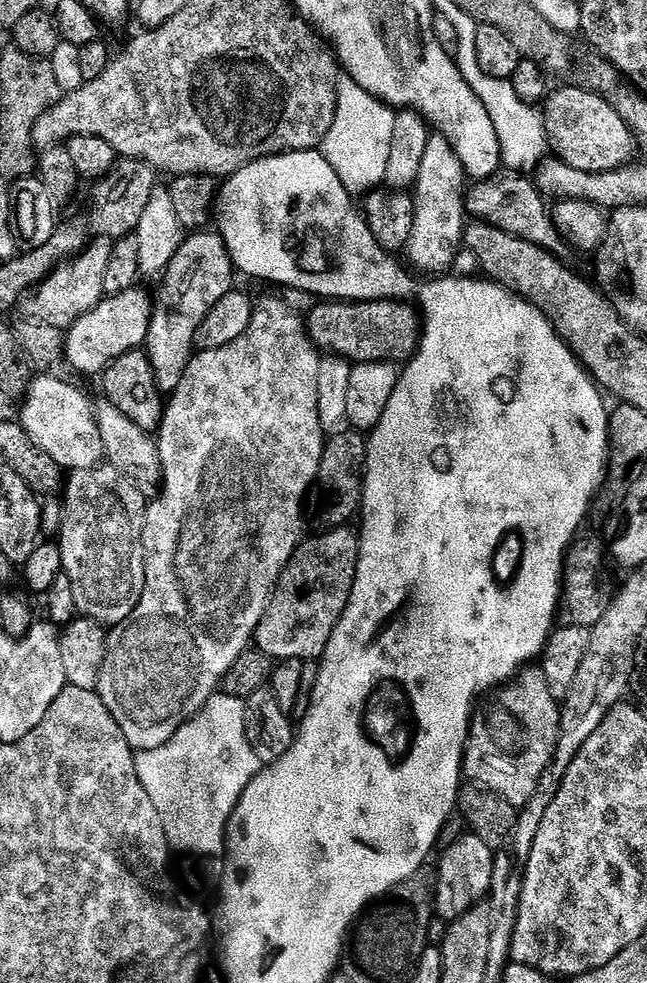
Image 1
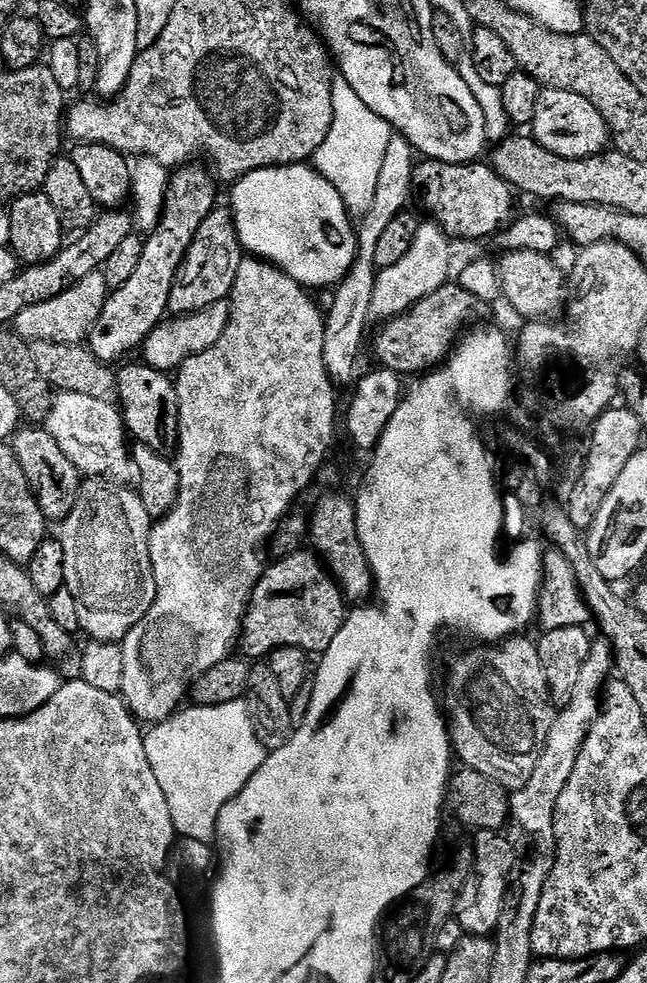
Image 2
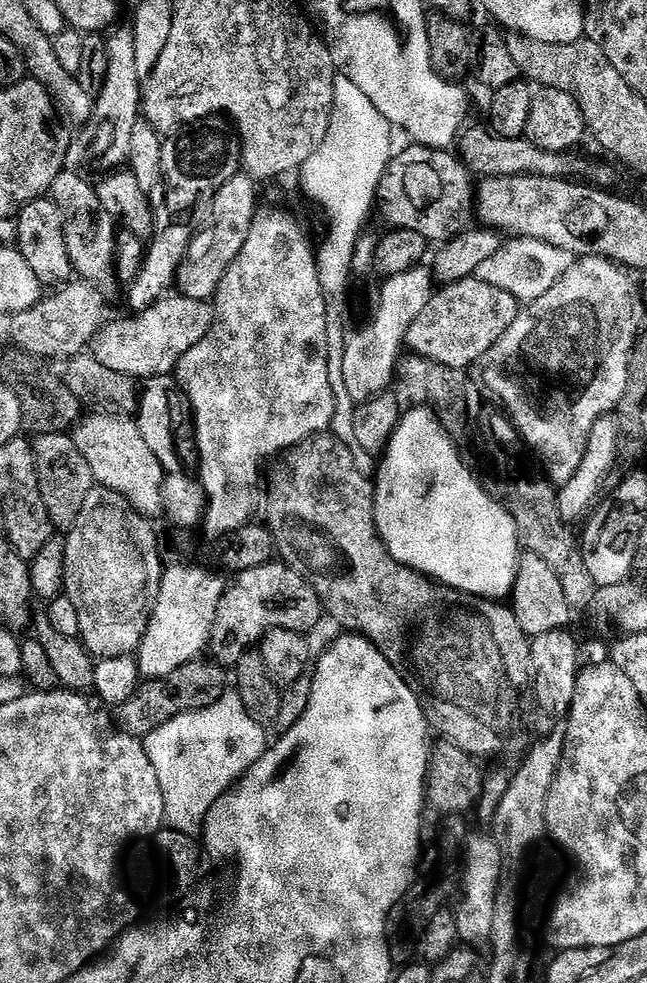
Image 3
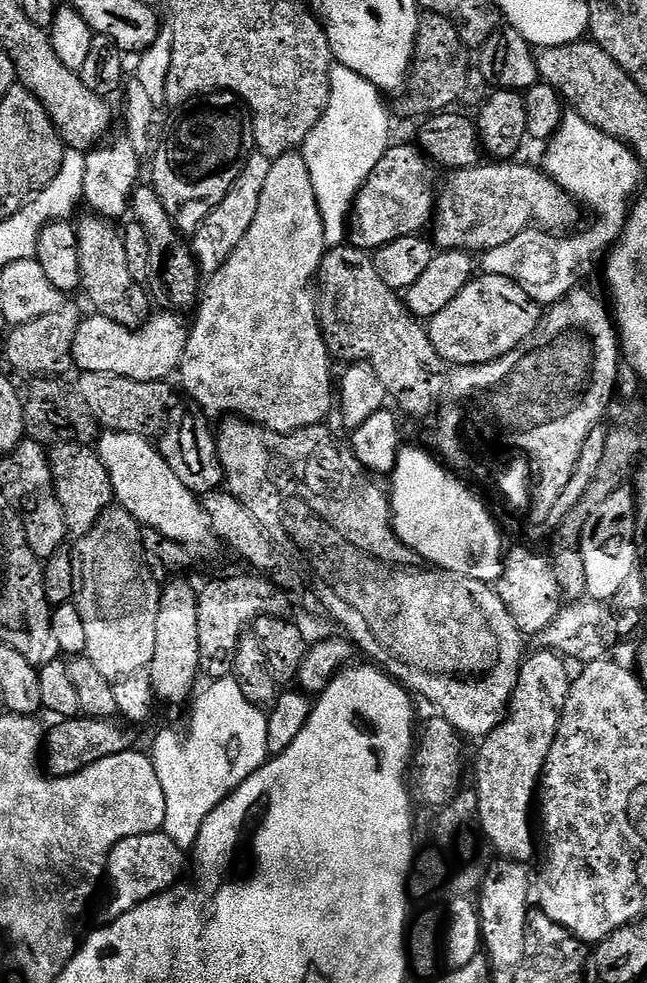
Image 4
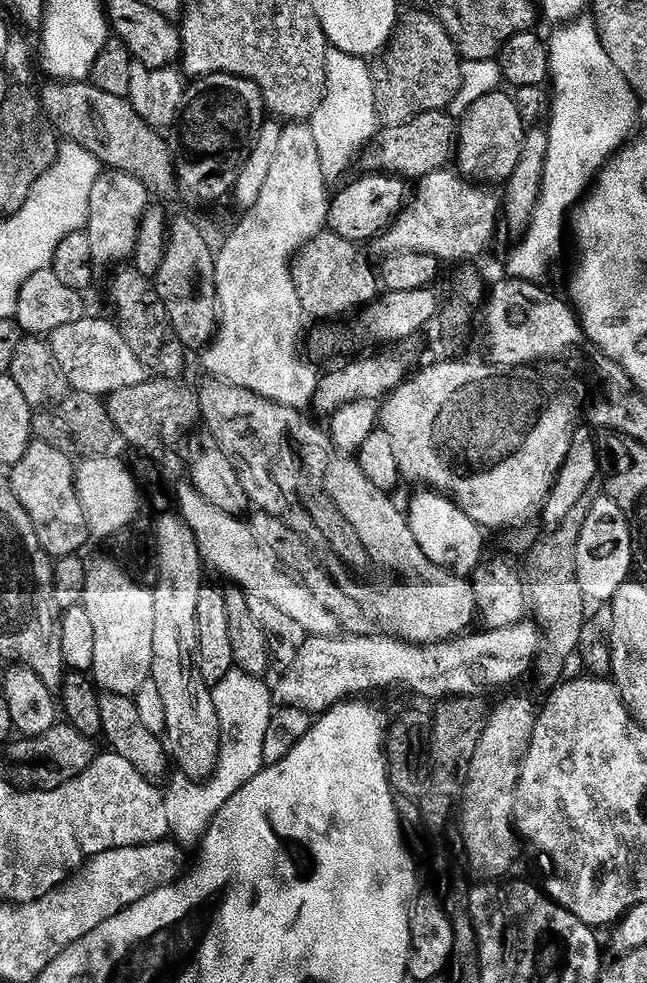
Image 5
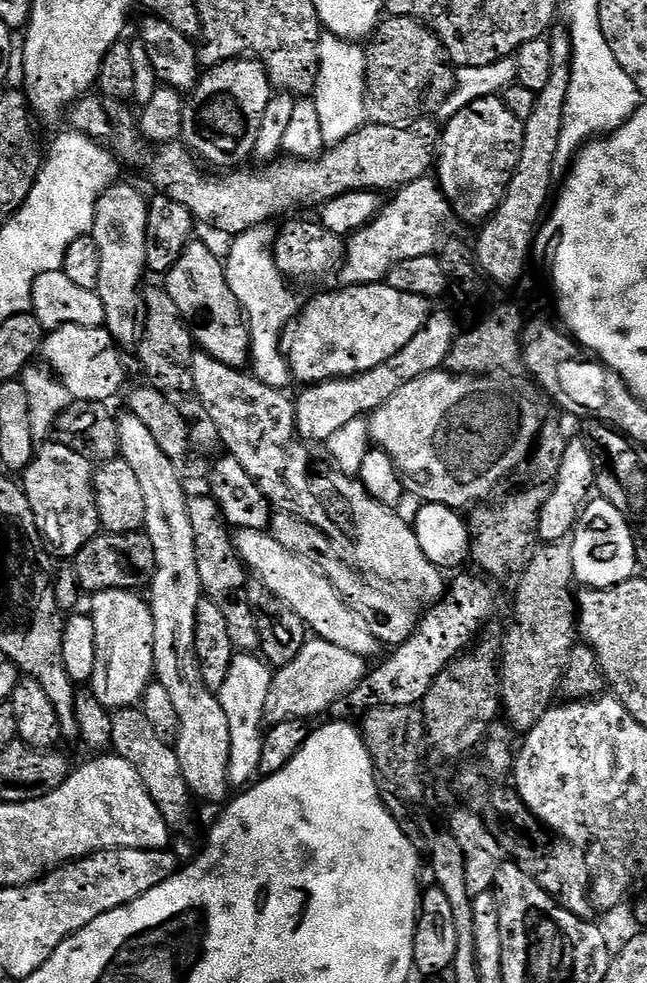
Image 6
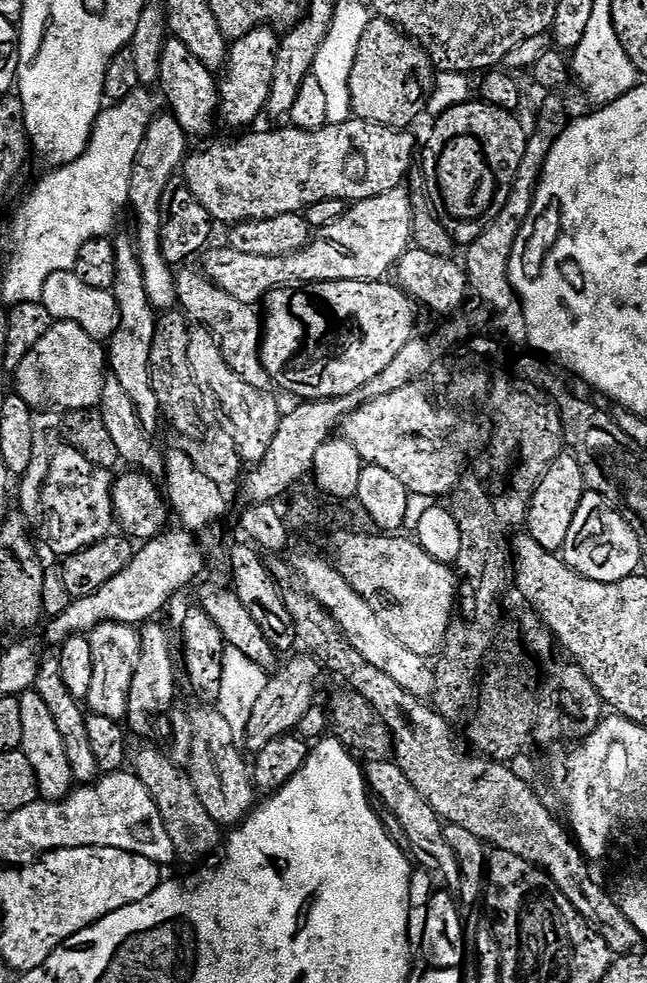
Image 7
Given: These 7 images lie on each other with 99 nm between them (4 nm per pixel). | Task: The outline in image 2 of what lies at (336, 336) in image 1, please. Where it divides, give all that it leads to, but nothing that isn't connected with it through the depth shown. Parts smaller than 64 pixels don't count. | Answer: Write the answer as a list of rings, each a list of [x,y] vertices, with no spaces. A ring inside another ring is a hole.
[[[458,282],[443,284],[441,288],[434,290],[434,294],[422,298],[414,307],[379,325],[380,333],[372,344],[376,351],[375,363],[381,368],[389,368],[401,374],[427,373],[448,359],[454,345],[473,323],[471,320],[479,314],[480,308],[482,301],[474,298],[474,294],[470,294],[468,290],[462,290]]]

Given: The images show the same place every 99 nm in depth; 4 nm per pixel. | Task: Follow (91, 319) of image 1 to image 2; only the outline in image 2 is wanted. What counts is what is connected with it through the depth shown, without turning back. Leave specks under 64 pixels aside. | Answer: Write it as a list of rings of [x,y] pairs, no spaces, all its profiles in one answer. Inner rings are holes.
[[[193,162],[171,173],[168,189],[164,194],[164,210],[160,221],[144,240],[141,261],[134,270],[133,277],[124,287],[115,289],[103,306],[99,319],[86,337],[91,353],[104,363],[143,345],[145,338],[167,315],[170,286],[184,263],[185,255],[198,234],[198,226],[217,207],[216,184],[213,173]]]

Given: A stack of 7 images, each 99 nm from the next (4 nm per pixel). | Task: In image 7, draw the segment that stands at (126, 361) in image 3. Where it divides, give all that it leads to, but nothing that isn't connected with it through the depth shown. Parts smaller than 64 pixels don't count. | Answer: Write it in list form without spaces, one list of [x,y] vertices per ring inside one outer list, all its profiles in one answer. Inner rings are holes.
[[[58,320],[50,330],[46,330],[46,334],[42,334],[42,338],[38,338],[34,350],[30,350],[26,358],[22,358],[22,362],[14,370],[14,376],[15,395],[23,398],[34,410],[49,408],[69,413],[83,408],[96,408],[102,398],[102,386],[106,379],[106,348],[101,341],[90,338],[90,334],[82,330],[82,326],[69,320]]]

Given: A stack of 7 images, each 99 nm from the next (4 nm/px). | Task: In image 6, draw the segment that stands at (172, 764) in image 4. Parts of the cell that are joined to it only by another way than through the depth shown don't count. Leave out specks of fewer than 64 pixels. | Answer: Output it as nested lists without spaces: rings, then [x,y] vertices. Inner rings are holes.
[[[236,654],[230,662],[230,672],[226,674],[226,682],[222,682],[222,690],[218,695],[222,710],[226,710],[226,722],[230,722],[228,778],[233,785],[247,785],[259,773],[262,762],[262,742],[266,731],[264,707],[273,673],[273,669],[259,655]]]

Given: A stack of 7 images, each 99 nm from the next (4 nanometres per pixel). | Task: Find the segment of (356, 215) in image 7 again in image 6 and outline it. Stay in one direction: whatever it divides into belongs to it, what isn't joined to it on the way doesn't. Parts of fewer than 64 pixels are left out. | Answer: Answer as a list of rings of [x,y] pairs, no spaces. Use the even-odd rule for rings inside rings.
[[[426,175],[395,189],[393,196],[365,228],[347,237],[342,263],[345,285],[381,283],[399,260],[422,258],[437,251],[440,231],[450,217],[450,205],[439,183]]]

